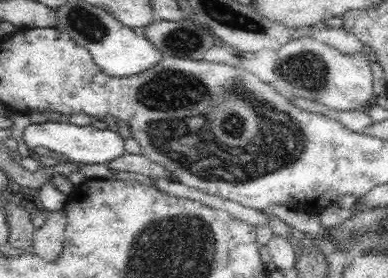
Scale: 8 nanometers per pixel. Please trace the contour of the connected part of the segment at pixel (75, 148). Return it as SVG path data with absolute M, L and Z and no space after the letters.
M49 121L46 124L31 123L24 130L24 142L30 150L42 146L64 155L74 163L82 164L109 164L114 159L120 158L126 153L122 141L118 132L113 132L111 129L94 129L91 125L76 126L76 124Z

